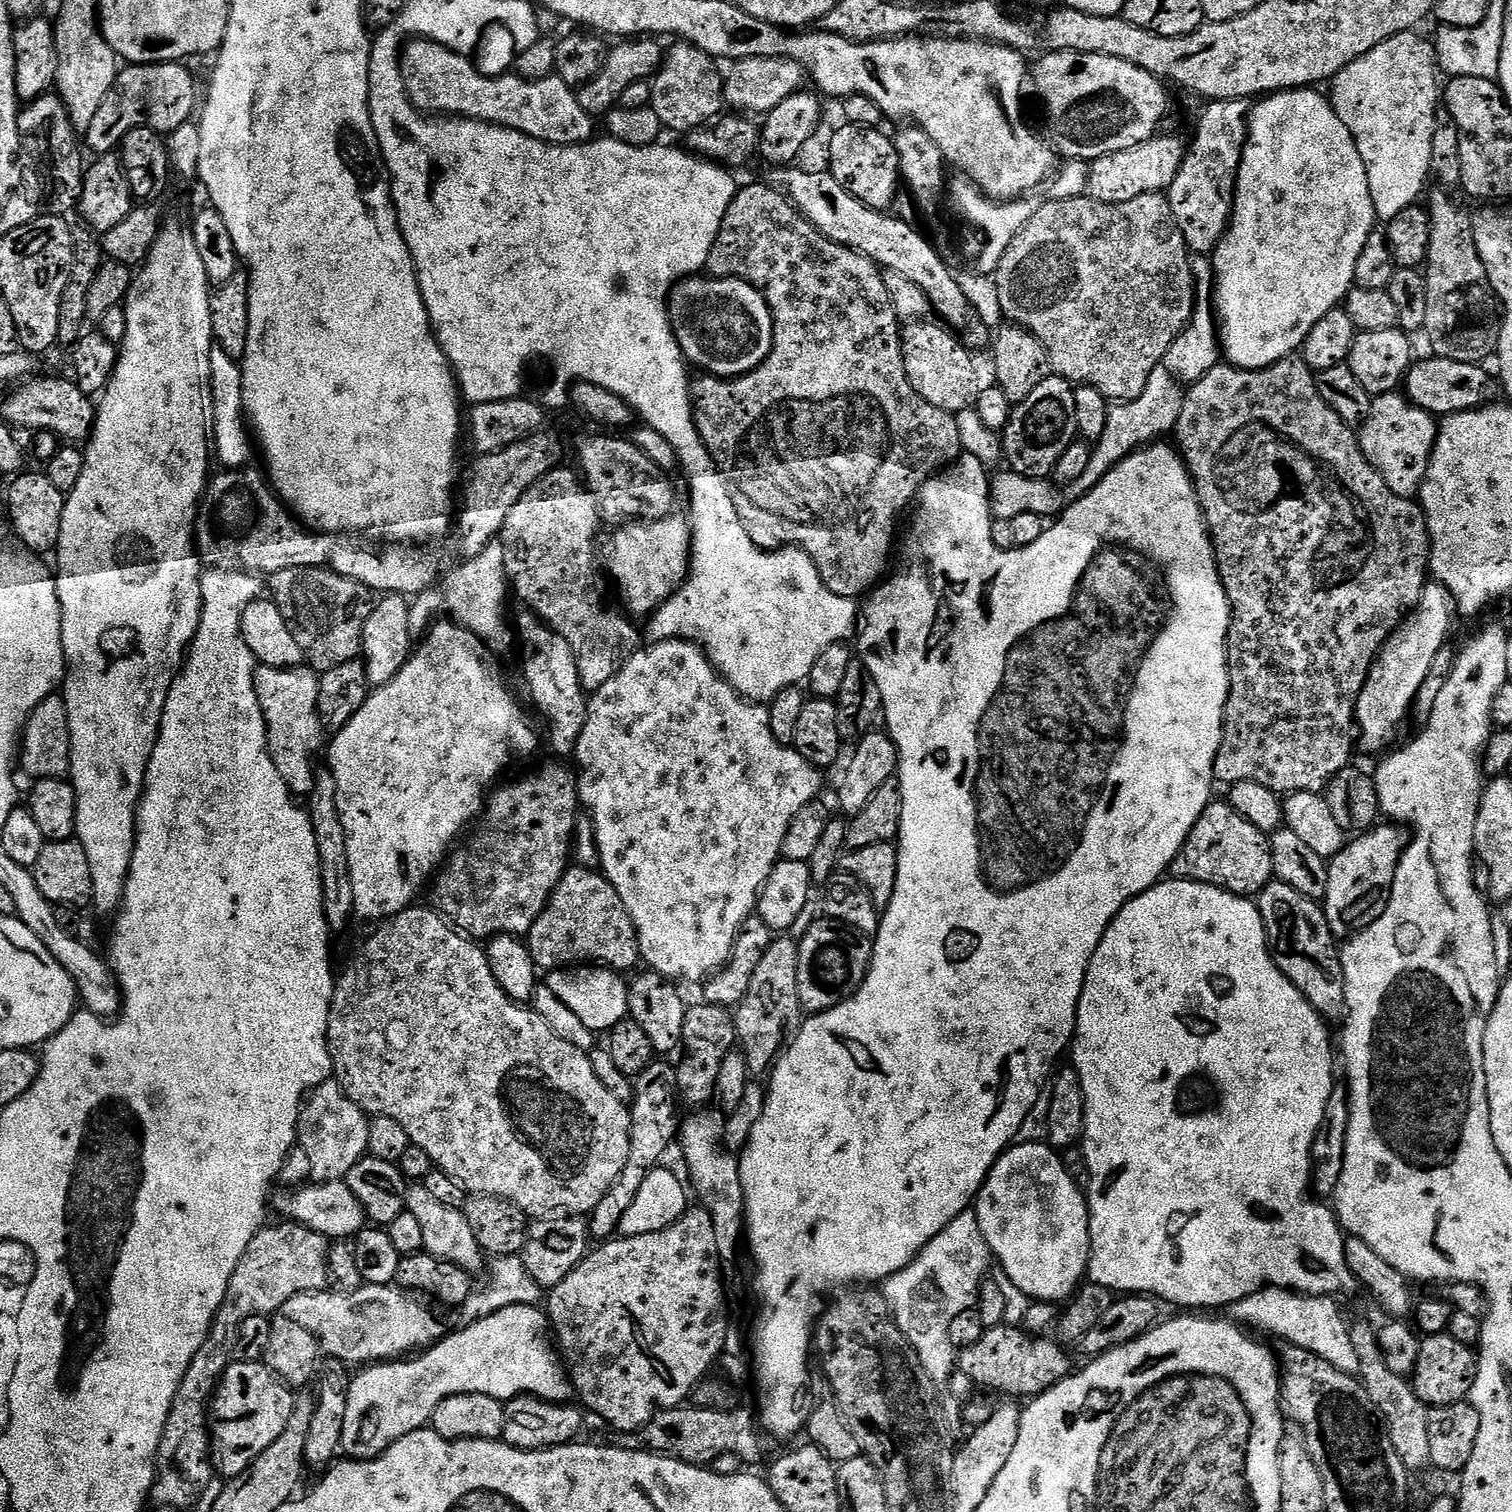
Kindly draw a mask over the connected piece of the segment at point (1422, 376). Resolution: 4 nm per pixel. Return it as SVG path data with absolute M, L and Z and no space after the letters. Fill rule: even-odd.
M1428 354L1425 360L1417 359L1413 363L1404 379L1402 392L1411 404L1426 410L1437 418L1483 408L1493 399L1492 380L1488 377L1484 366L1470 362L1458 362L1435 354Z

